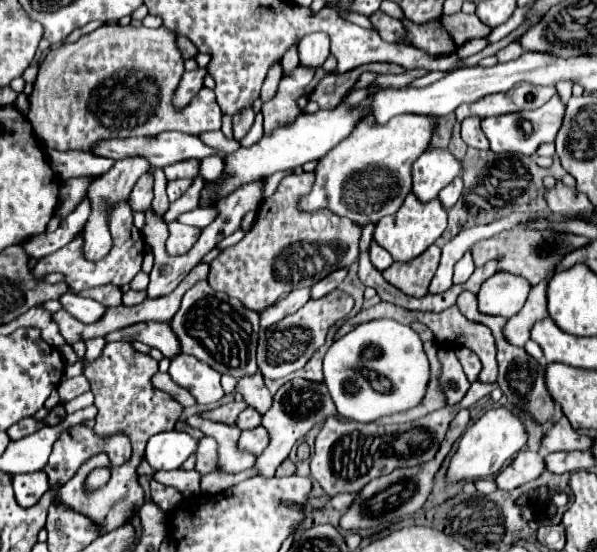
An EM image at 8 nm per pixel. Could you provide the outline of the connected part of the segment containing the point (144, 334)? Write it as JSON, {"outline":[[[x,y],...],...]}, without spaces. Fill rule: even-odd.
{"outline":[[[146,322],[146,324],[128,326],[124,330],[108,334],[106,340],[108,342],[112,342],[112,340],[126,340],[126,342],[140,340],[150,348],[158,348],[166,358],[174,358],[174,354],[182,352],[176,334],[170,330],[168,324],[162,324],[162,322],[150,322],[150,324]]]}

